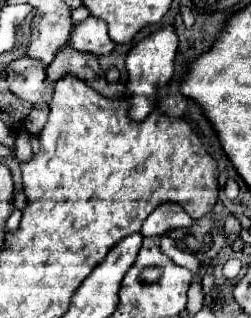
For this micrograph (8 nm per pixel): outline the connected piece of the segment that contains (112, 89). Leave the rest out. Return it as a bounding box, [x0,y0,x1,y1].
[47,44,125,96]

